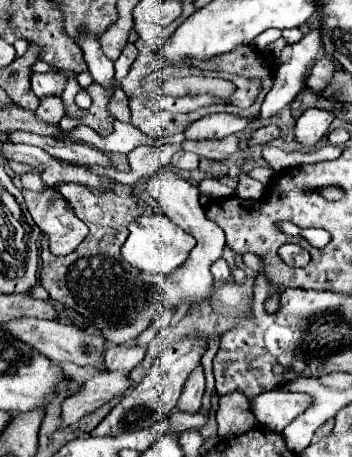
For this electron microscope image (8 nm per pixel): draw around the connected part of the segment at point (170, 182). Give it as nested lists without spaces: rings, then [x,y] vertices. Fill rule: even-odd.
[[[161,169],[157,173],[153,173],[147,181],[145,181],[145,191],[157,201],[157,205],[161,207],[161,211],[173,219],[181,229],[185,229],[187,233],[191,233],[197,239],[195,249],[189,255],[189,261],[177,269],[173,273],[175,279],[179,279],[179,285],[175,285],[173,281],[167,281],[161,287],[161,303],[163,307],[177,307],[179,311],[191,309],[195,307],[199,301],[203,301],[207,297],[207,293],[211,291],[211,283],[213,277],[209,273],[209,267],[213,261],[217,261],[223,255],[223,247],[225,247],[225,233],[221,231],[221,227],[213,221],[209,221],[205,217],[205,209],[199,203],[199,189],[193,187],[189,181],[185,181],[183,177],[175,175],[169,169]]]

